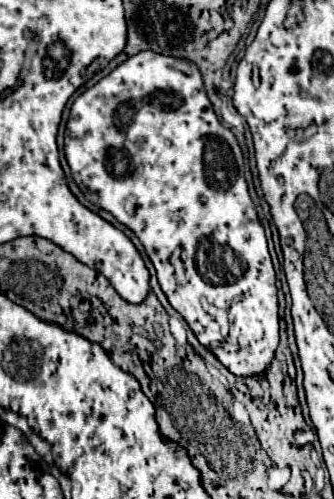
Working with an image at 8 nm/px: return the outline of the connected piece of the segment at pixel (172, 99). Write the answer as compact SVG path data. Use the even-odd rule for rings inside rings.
M152 50L140 52L132 58L128 58L126 62L122 62L118 68L114 68L108 76L104 76L98 84L94 84L92 88L86 88L72 104L70 110L70 118L66 124L66 136L64 136L64 152L66 152L66 160L68 166L72 170L72 178L76 184L84 184L94 196L96 196L96 204L100 208L104 208L106 212L110 212L120 224L124 224L126 228L130 228L136 238L142 242L148 258L152 260L156 272L158 272L158 282L162 286L162 292L166 294L170 306L180 312L180 316L188 322L188 326L192 328L192 332L196 334L198 342L202 346L206 346L234 376L258 376L258 374L266 374L268 366L274 360L274 350L278 348L278 298L276 298L276 276L274 276L274 268L272 268L272 260L266 248L266 236L264 236L264 228L258 220L256 208L250 200L248 194L248 186L244 180L244 158L242 158L242 150L238 146L236 136L224 128L218 120L218 116L214 114L214 108L206 96L204 90L204 82L200 76L200 70L194 62L190 60L182 60L182 58L174 58L174 56L162 56L156 54ZM176 246L182 248L192 248L192 254L186 250L182 250L182 262L186 266L186 284L178 284L178 280L174 278L174 264L170 262L170 256L174 252Z

